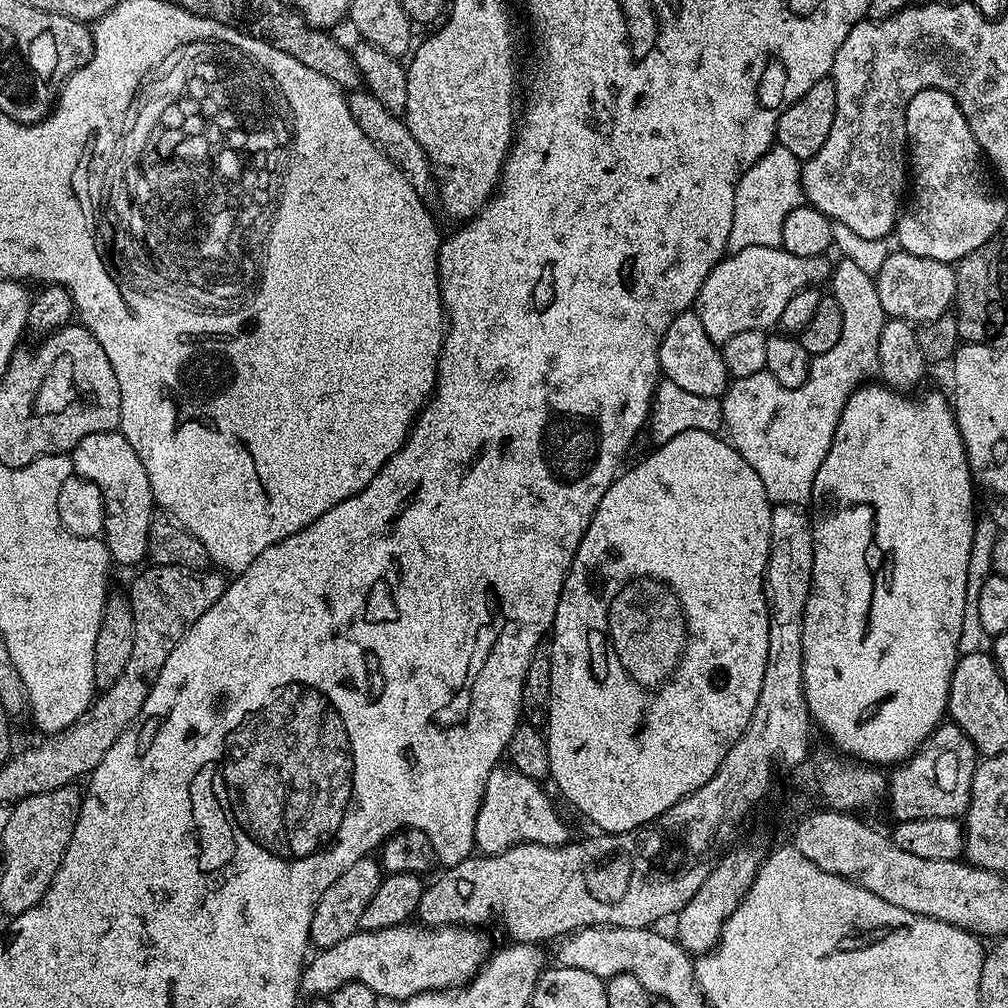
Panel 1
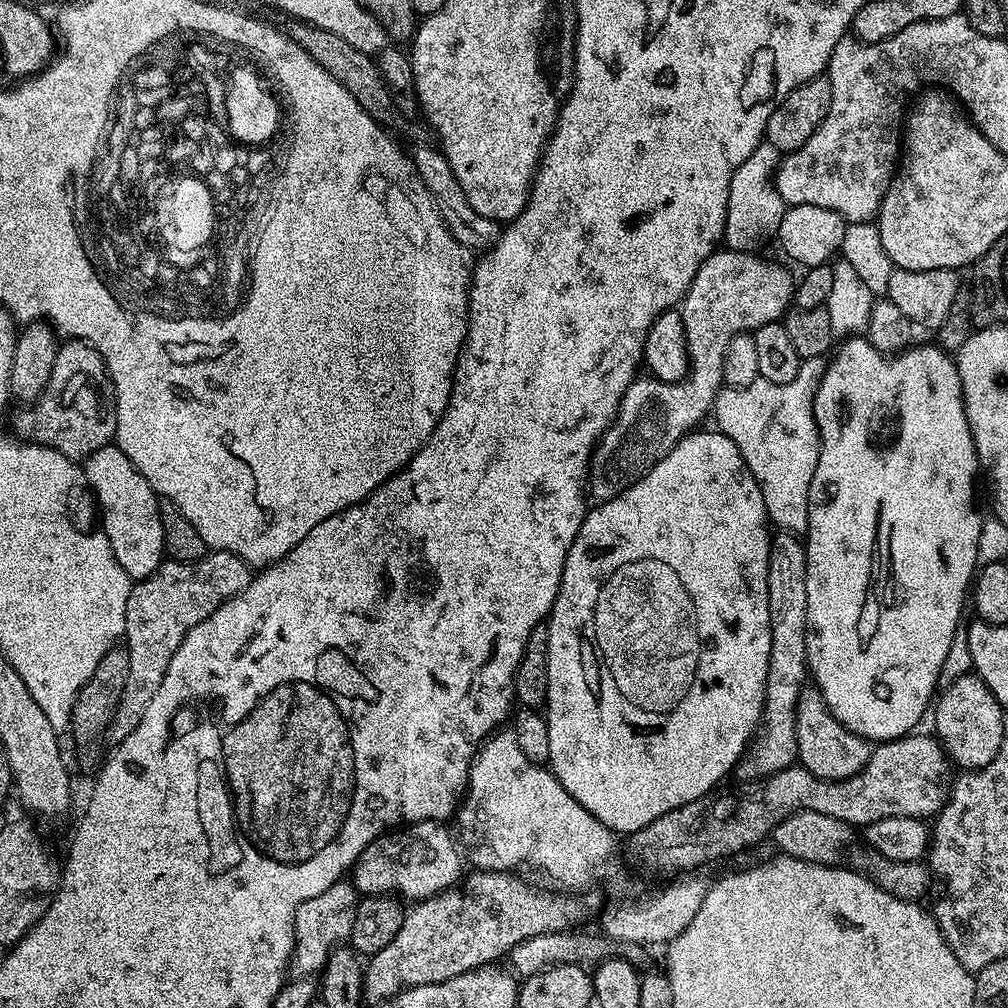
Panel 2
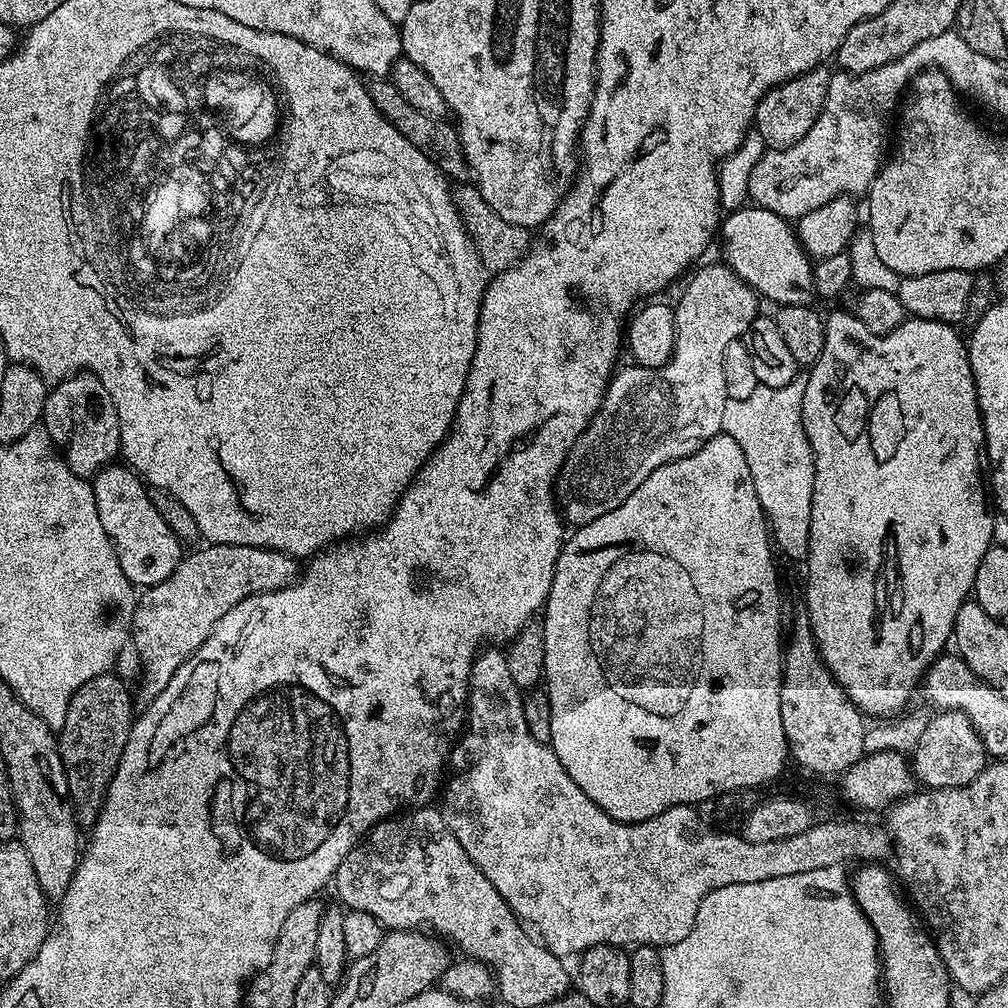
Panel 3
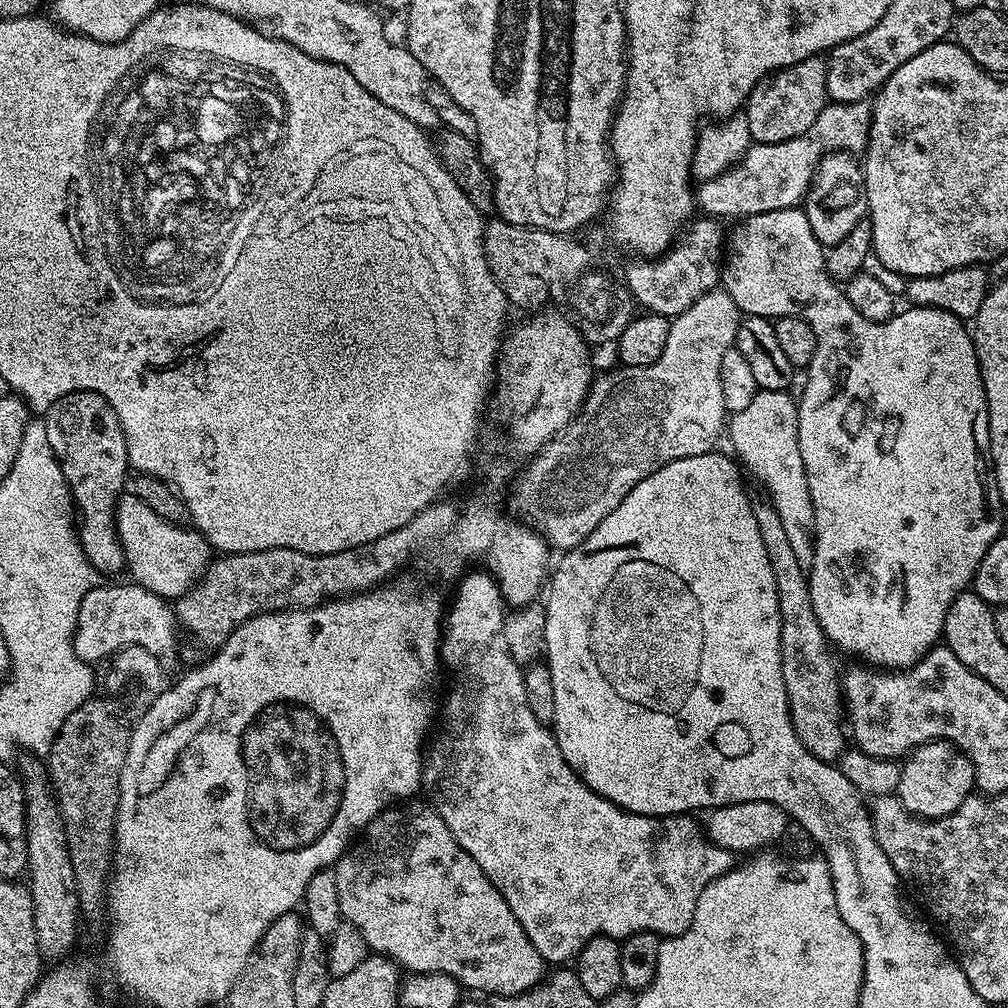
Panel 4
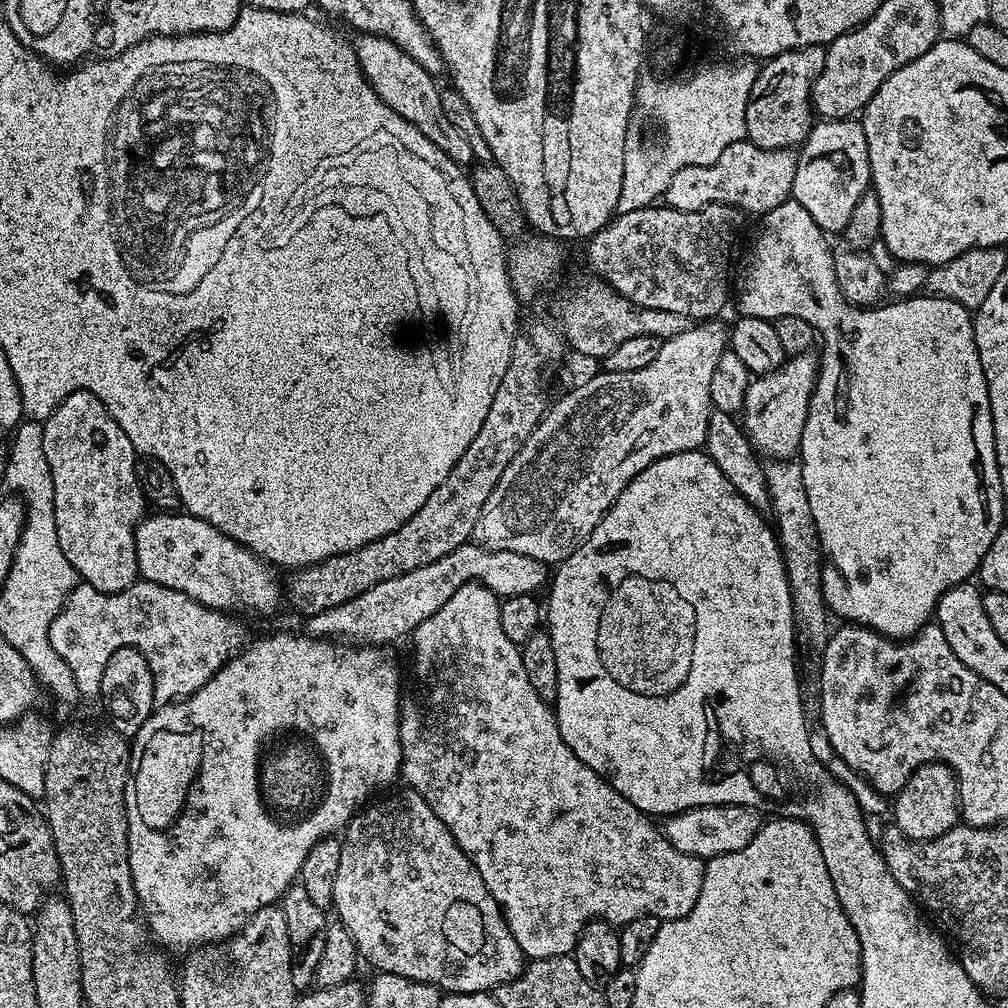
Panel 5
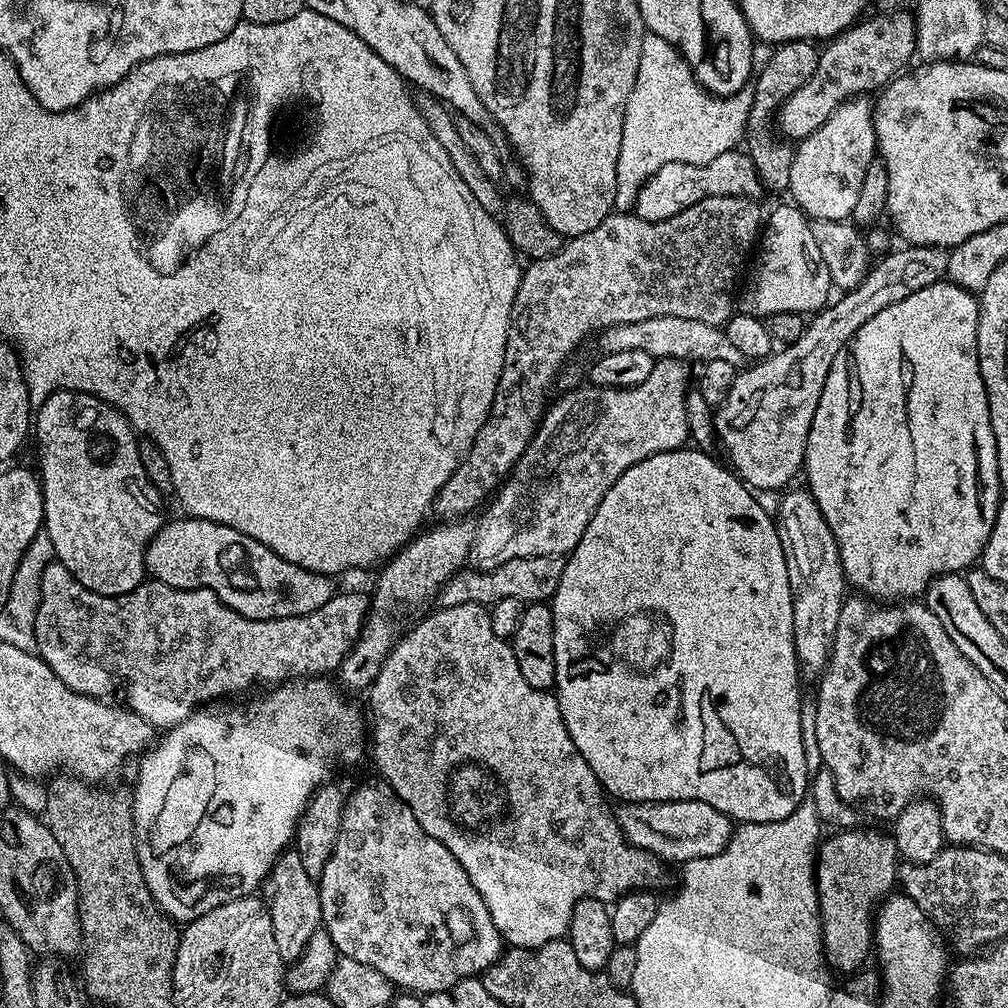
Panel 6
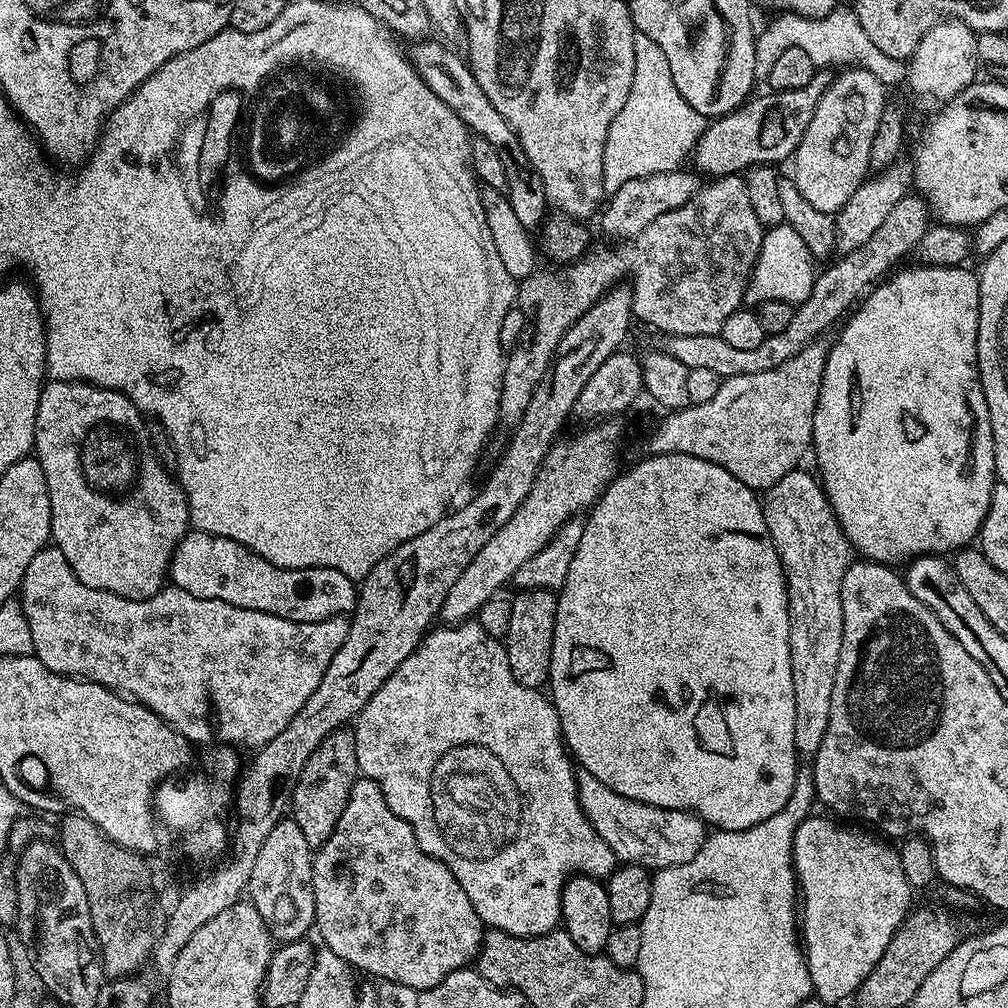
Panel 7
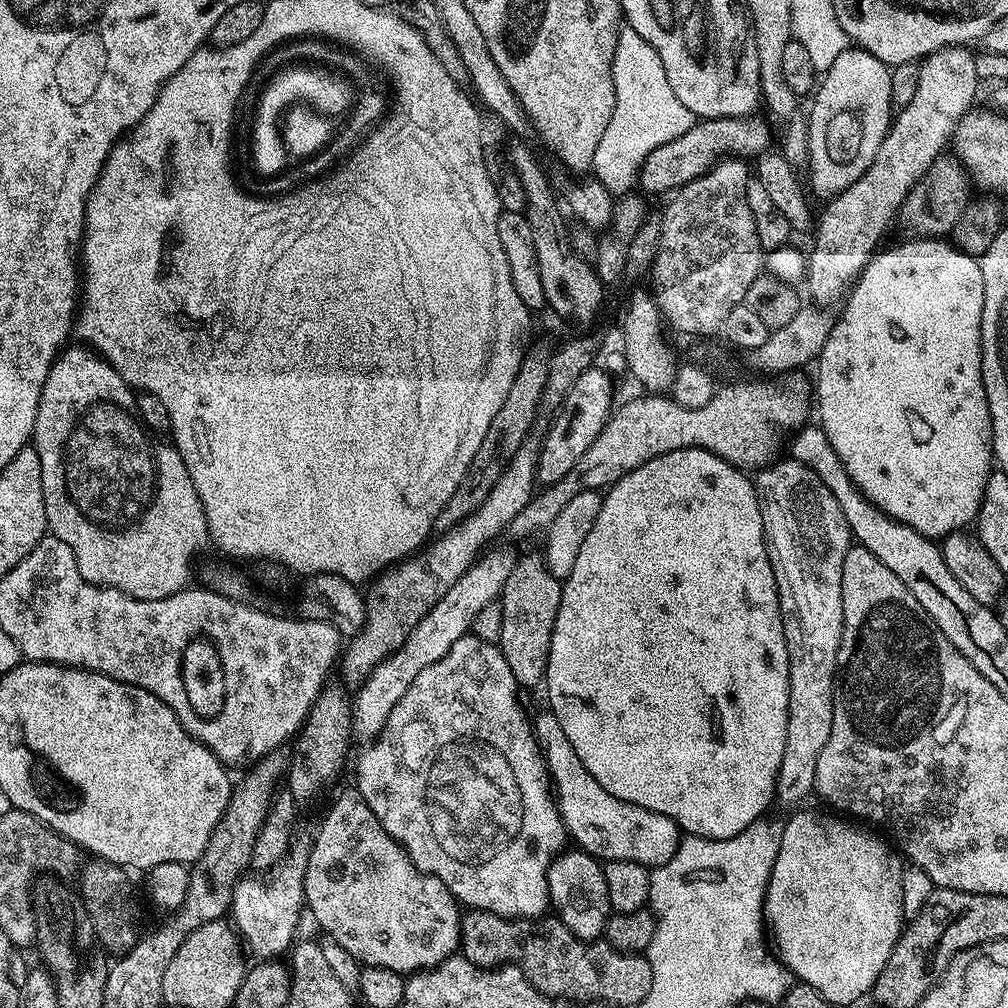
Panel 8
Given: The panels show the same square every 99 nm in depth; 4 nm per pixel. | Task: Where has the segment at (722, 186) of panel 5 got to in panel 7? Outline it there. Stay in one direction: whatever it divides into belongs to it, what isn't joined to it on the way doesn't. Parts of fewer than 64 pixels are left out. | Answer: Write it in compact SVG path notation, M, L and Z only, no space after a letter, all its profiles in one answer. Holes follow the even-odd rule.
M684 171L659 172L642 178L634 178L630 182L623 184L616 192L607 197L606 203L599 213L598 221L600 220L601 230L606 235L613 236L611 238L613 241L630 240L632 237L642 234L642 230L646 226L650 226L650 222L654 222L654 218L662 218L662 214L666 214L670 210L678 210L683 204L690 202L690 198L694 198L694 194L702 187L702 180L695 171Z

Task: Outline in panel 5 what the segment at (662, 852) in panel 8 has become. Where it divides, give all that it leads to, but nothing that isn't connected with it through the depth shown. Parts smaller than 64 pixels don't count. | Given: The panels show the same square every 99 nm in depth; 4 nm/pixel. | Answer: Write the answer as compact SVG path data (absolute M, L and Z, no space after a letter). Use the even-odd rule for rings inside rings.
M711 804L667 817L663 821L662 831L665 838L678 850L691 856L711 858L742 850L742 846L746 846L746 842L754 838L761 823L761 813L755 808L743 808L737 804Z

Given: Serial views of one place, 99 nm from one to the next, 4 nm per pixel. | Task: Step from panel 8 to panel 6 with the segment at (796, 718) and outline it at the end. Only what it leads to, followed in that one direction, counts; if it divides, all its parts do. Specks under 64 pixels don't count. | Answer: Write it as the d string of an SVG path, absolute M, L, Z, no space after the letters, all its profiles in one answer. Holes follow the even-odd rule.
M803 487L795 488L781 495L785 496L780 500L780 509L775 509L774 519L790 574L796 661L800 663L801 673L820 674L832 657L834 634L838 634L838 614L846 599L846 581L838 542L826 518L822 518L818 502L814 502L812 493Z

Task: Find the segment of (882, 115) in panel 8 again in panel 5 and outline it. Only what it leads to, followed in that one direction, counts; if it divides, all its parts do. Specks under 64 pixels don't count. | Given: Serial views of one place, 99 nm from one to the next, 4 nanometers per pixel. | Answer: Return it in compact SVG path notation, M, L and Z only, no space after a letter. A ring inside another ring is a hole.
M855 119L826 120L817 123L798 152L791 199L798 201L810 214L821 233L843 233L858 198L869 191L872 183L870 158L866 150L863 123Z

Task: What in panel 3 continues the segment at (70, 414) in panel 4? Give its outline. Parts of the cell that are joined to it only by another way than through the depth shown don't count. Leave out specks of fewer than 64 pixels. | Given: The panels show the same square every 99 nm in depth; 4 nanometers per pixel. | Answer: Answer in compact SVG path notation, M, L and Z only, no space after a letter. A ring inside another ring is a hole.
M77 372L49 391L42 426L50 434L70 470L79 476L95 477L101 468L107 468L121 455L118 410L114 410L114 402L110 394L106 394L106 386L102 386L102 382L91 372Z

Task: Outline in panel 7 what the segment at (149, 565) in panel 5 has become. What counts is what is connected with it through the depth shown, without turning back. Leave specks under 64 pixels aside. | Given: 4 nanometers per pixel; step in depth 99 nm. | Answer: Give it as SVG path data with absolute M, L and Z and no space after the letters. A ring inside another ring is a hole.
M199 530L189 531L188 535L178 542L178 546L172 552L172 560L168 563L167 579L175 587L186 590L198 598L230 602L230 606L274 614L290 622L322 622L326 618L348 616L356 611L357 581L346 578L342 570L283 568L281 564L271 564L266 558L254 554L249 548L230 538L211 536L208 532Z

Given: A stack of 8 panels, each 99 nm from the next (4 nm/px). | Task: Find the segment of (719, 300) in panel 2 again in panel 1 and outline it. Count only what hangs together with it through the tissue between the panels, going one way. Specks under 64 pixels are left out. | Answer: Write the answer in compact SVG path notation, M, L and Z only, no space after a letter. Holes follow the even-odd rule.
M746 246L746 250L738 250L725 255L717 262L714 270L706 278L700 295L697 296L694 311L699 316L702 326L706 326L706 334L718 346L723 346L734 334L742 334L742 330L768 330L779 325L782 310L786 310L786 302L794 298L803 288L820 286L831 277L833 261L827 255L798 258L798 254L790 254L785 248L770 246Z

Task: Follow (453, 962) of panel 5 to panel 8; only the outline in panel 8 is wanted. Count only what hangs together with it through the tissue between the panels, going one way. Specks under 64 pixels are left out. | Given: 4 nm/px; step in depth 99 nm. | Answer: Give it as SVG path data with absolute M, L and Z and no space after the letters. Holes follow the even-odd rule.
M355 790L344 792L328 808L328 813L324 816L324 821L320 824L320 829L312 836L312 849L308 855L308 865L304 875L304 902L307 911L312 911L312 916L316 919L316 924L325 933L327 939L338 942L338 946L345 948L357 964L361 966L386 966L386 970L394 970L401 974L411 974L413 972L423 972L426 968L438 966L444 960L457 955L460 946L460 917L462 915L461 905L458 903L451 890L436 876L431 876L425 872L420 872L410 862L410 858L405 854L397 840L390 838L386 830L378 822L378 818L366 806L366 802L360 797L360 793Z

